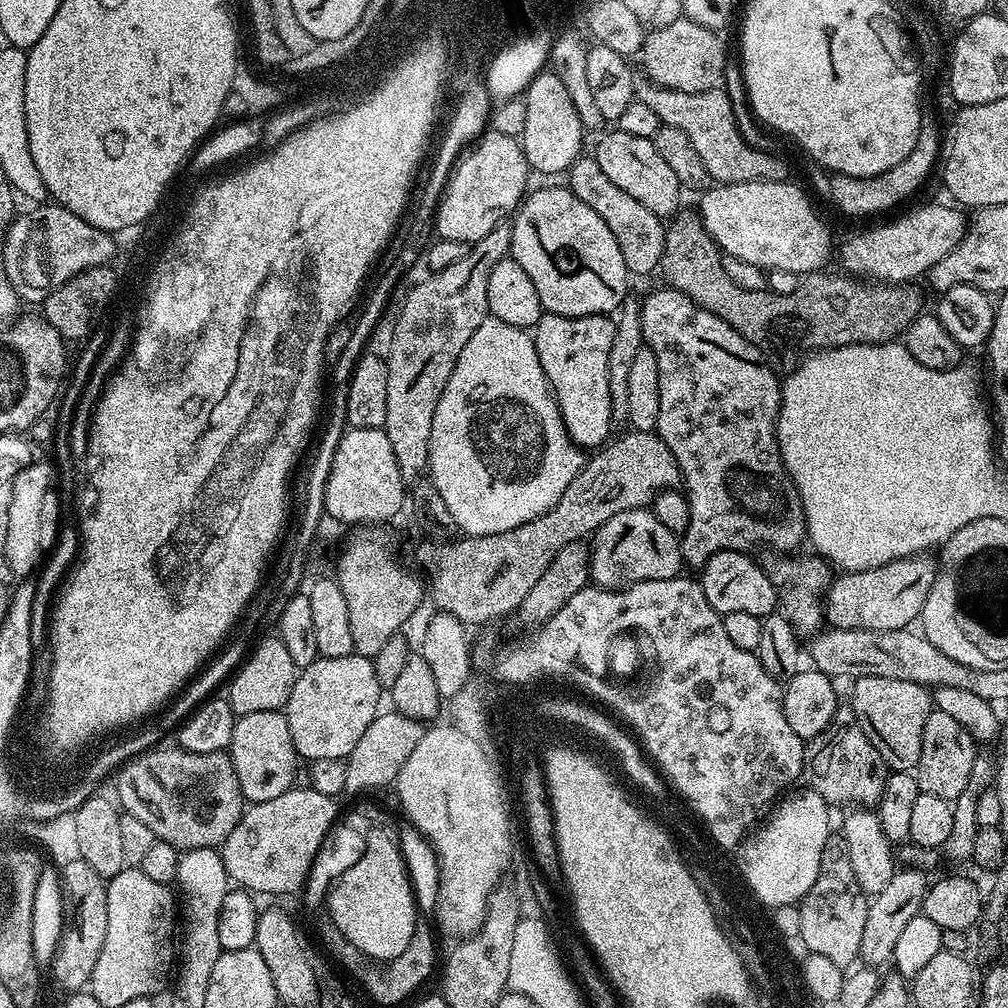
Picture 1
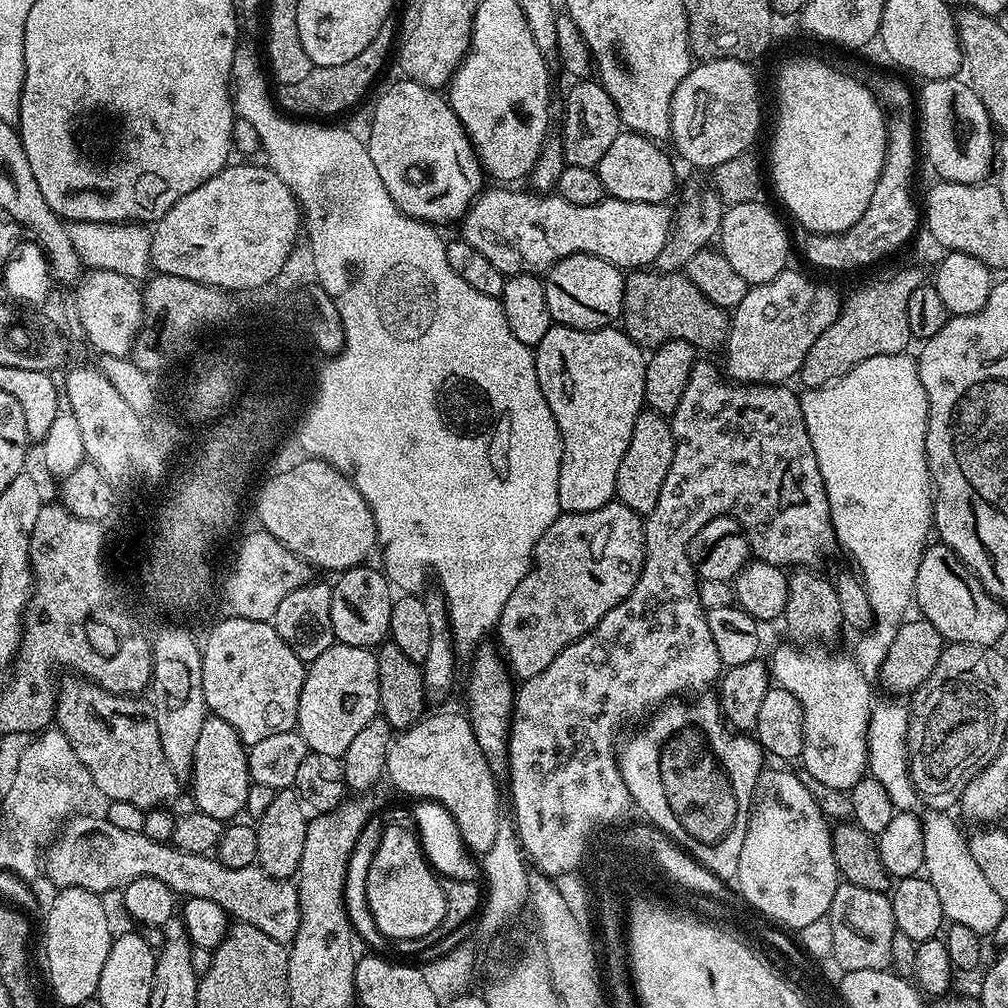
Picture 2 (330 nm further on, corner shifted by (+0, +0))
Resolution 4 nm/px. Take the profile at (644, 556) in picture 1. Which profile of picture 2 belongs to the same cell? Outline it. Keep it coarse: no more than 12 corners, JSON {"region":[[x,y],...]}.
{"region":[[556,517],[502,606],[523,682],[634,590],[644,520]]}

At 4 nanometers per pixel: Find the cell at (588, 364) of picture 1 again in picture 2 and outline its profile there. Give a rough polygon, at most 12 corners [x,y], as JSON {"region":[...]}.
{"region":[[553,323],[534,346],[561,513],[613,503],[645,349]]}

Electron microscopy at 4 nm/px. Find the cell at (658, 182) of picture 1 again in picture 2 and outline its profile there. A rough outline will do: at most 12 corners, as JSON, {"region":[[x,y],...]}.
{"region":[[622,130],[598,165],[613,200],[671,201],[672,160]]}

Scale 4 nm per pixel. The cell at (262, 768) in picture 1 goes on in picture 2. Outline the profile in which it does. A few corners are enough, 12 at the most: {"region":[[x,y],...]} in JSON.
{"region":[[222,718],[202,722],[195,807],[232,822],[245,811],[248,754]]}

